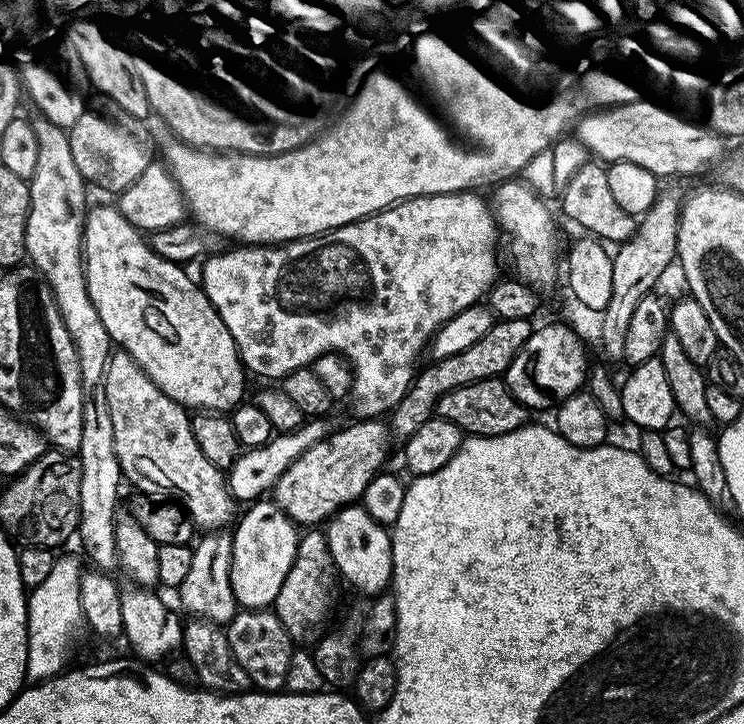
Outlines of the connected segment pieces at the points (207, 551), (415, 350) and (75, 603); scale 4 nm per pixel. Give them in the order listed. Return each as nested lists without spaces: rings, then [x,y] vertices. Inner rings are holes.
[[[208,530],[201,536],[204,537],[201,540],[199,537],[191,545],[190,570],[178,589],[181,604],[179,604],[179,607],[185,613],[188,611],[189,617],[208,620],[211,624],[227,626],[235,618],[238,611],[234,590],[230,586],[232,532],[228,530]]]
[[[469,190],[466,192],[447,192],[441,196],[415,196],[409,200],[402,200],[398,204],[392,204],[389,208],[384,208],[380,212],[375,212],[372,216],[367,216],[361,220],[355,220],[352,224],[347,224],[341,228],[334,228],[330,232],[324,232],[321,236],[307,236],[304,240],[289,240],[283,246],[232,246],[232,249],[221,250],[205,259],[203,261],[204,269],[201,270],[200,276],[198,275],[199,283],[204,289],[206,298],[210,298],[210,302],[214,306],[214,310],[218,310],[218,318],[222,318],[222,322],[226,324],[226,330],[230,330],[230,338],[234,338],[234,342],[238,346],[238,354],[240,361],[244,363],[245,369],[249,373],[252,372],[256,376],[265,376],[265,381],[279,382],[283,380],[286,374],[290,374],[290,370],[298,370],[299,368],[307,368],[311,365],[314,358],[318,358],[327,352],[337,352],[348,361],[352,367],[352,392],[356,396],[356,416],[360,418],[380,418],[385,414],[391,413],[392,408],[398,403],[402,402],[402,394],[406,394],[406,390],[412,385],[412,377],[417,371],[418,363],[416,359],[420,356],[420,351],[429,347],[430,341],[435,336],[438,329],[445,324],[450,318],[454,318],[454,314],[458,314],[462,310],[466,310],[471,304],[477,303],[484,293],[496,283],[498,273],[496,273],[496,236],[498,240],[498,229],[496,226],[496,217],[492,215],[492,210],[487,199],[484,200],[483,195],[477,194],[475,191]]]
[[[57,555],[54,570],[43,580],[42,586],[31,589],[28,597],[28,657],[26,658],[27,679],[32,682],[43,682],[59,676],[65,671],[68,659],[72,656],[72,647],[80,636],[80,631],[86,628],[83,608],[80,605],[79,586],[82,567],[72,556]]]

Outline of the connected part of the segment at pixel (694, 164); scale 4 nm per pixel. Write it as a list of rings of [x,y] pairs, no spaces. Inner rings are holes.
[[[641,98],[584,113],[574,125],[574,136],[600,162],[634,162],[634,166],[642,166],[642,170],[650,170],[658,178],[696,176],[703,168],[715,165],[726,152],[725,141],[700,124],[691,124],[678,113]]]

